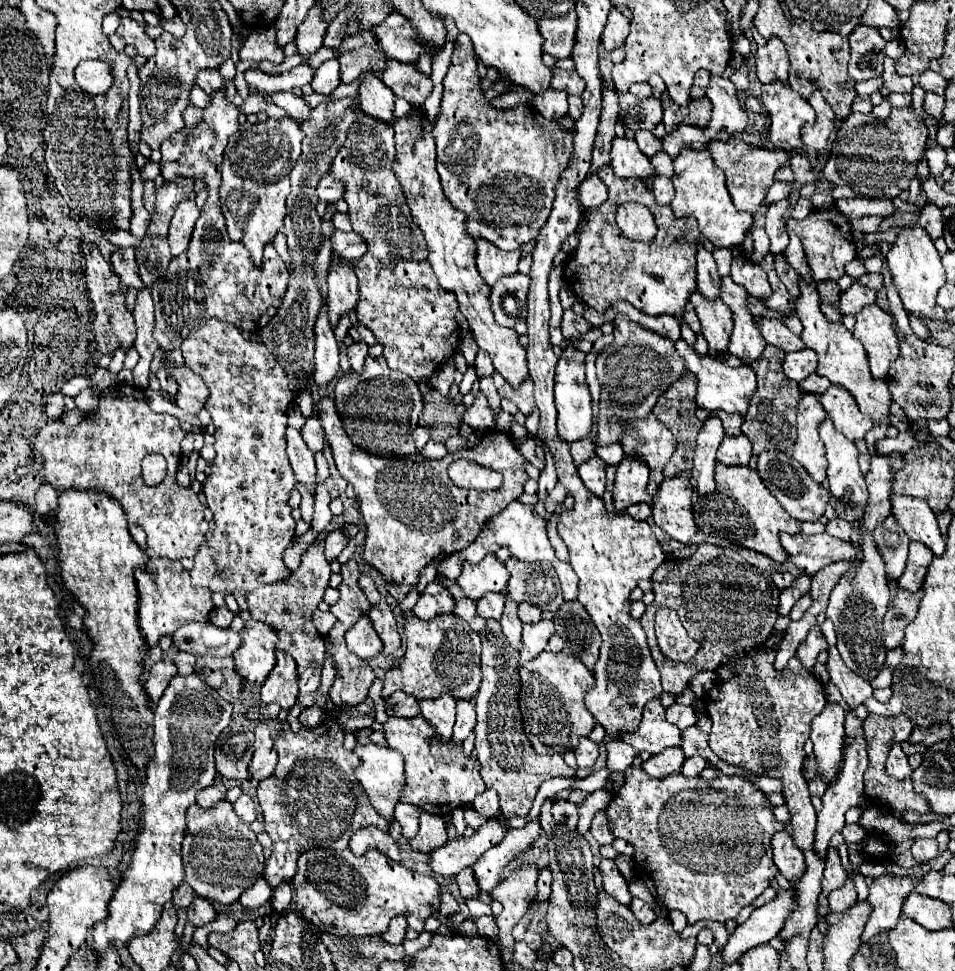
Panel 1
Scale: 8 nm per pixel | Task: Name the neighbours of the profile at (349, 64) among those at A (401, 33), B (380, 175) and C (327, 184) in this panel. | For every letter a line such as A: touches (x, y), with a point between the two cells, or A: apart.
A: touches (381, 50)
B: apart
C: apart

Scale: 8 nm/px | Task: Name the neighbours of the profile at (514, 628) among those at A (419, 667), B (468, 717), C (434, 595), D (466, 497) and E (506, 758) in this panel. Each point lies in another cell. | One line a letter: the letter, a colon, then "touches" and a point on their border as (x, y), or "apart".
A: apart
B: apart
C: apart
D: apart
E: touches (504, 636)

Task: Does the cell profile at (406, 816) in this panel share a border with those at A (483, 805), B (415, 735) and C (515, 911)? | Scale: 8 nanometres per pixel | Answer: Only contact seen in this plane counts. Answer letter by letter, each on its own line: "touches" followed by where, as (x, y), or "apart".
A: apart
B: touches (413, 805)
C: apart

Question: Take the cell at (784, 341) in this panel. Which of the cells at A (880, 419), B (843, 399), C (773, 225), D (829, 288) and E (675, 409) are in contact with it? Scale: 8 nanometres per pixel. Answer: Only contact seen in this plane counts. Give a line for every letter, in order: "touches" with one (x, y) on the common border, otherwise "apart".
A: touches (801, 340)
B: apart
C: apart
D: apart
E: apart

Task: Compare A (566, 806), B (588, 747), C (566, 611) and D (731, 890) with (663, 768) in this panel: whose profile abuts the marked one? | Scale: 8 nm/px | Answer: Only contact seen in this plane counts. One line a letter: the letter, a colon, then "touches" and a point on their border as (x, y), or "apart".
A: apart
B: apart
C: apart
D: touches (657, 778)

